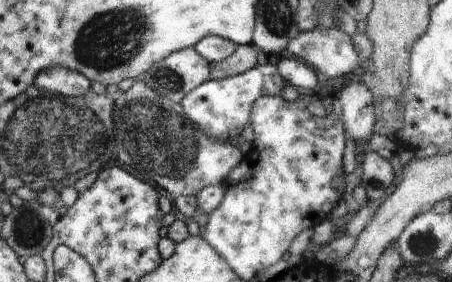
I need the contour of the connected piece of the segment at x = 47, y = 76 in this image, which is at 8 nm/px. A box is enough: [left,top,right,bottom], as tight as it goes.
[33,66,91,98]

